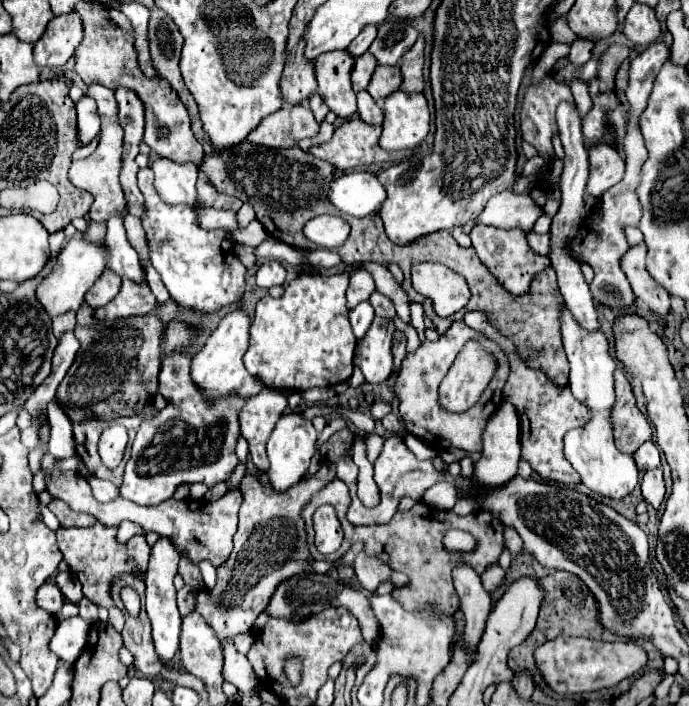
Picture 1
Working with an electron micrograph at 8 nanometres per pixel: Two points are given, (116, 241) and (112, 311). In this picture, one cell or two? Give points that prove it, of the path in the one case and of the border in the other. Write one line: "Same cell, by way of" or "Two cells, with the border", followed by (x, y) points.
Two cells, with the border (121, 278), (131, 278), (133, 281), (136, 282), (141, 282), (143, 281), (143, 279), (145, 279)

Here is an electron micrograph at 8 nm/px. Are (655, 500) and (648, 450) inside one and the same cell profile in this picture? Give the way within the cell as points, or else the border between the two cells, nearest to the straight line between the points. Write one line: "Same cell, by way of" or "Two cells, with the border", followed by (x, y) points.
Two cells, with the border (640, 474), (643, 474), (648, 470), (653, 470), (654, 468), (660, 466)

